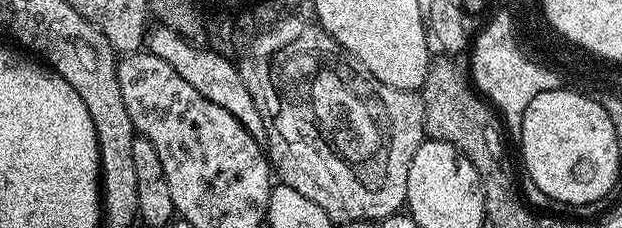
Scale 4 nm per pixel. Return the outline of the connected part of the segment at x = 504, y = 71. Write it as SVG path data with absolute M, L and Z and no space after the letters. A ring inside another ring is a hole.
M493 16L489 22L478 36L476 33L471 44L471 80L478 93L499 113L504 127L513 124L513 128L517 128L517 124L521 124L521 108L525 108L525 100L529 100L529 96L533 96L537 88L545 88L545 71L525 63L525 60L517 55L512 37L509 36L510 26L506 16Z

